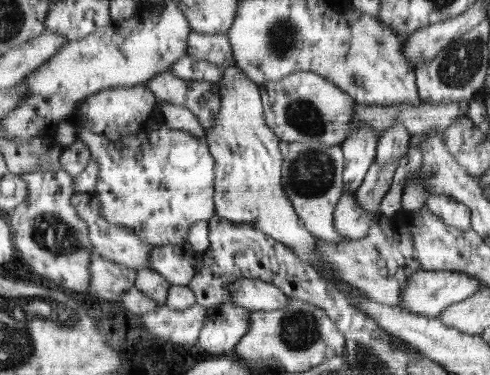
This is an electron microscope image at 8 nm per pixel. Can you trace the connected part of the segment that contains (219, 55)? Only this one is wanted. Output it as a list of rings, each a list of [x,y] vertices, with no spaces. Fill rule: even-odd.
[[[194,29],[188,37],[187,55],[197,60],[206,60],[221,69],[227,68],[233,60],[230,43],[222,33],[204,34]]]

